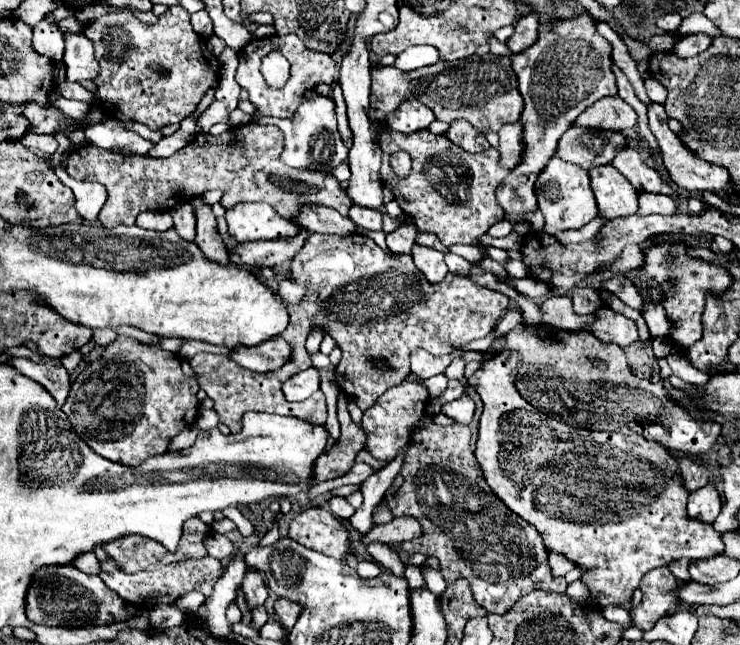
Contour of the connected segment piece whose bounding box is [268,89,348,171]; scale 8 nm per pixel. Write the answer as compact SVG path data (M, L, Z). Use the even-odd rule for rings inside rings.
M314 89L304 93L304 101L298 105L296 113L288 119L268 119L274 125L278 125L284 131L286 147L282 153L282 161L290 167L302 169L302 167L314 167L318 171L332 171L338 163L346 161L348 149L344 147L338 131L336 131L336 113L334 113L334 101L330 97L324 97L316 93Z

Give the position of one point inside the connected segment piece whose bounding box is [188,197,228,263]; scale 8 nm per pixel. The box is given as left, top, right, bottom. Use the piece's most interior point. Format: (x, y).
(207, 236)

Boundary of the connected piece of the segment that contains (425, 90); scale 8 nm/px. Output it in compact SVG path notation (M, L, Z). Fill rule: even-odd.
M486 53L482 57L470 55L470 59L460 59L454 63L434 63L410 73L402 73L394 67L372 69L372 109L370 119L374 131L386 129L386 115L398 107L404 97L418 97L424 105L434 109L438 121L452 123L454 119L470 121L480 133L498 131L504 123L514 123L520 119L524 109L524 99L518 91L518 79L512 69L510 57L498 57Z

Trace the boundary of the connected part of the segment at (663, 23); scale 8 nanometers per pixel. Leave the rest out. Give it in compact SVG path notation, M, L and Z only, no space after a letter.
M664 13L660 17L656 17L656 27L662 29L664 33L672 33L680 27L682 23L682 17L678 13Z

